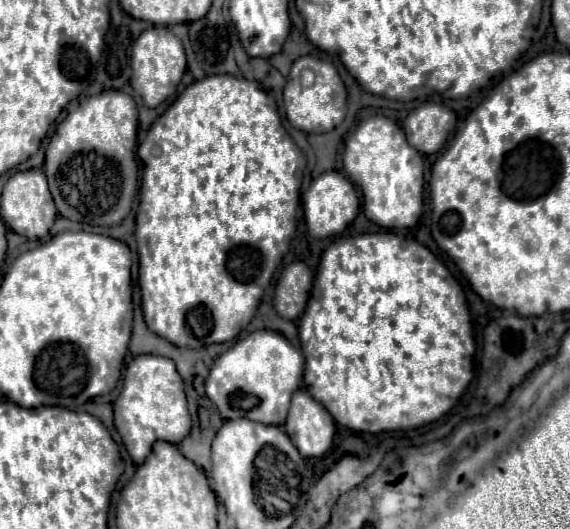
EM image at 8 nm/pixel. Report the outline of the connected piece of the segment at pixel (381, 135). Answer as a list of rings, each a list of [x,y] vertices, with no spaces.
[[[376,115],[356,127],[356,133],[346,139],[344,169],[362,189],[364,213],[370,221],[386,229],[406,229],[418,223],[422,215],[424,161],[422,155],[408,145],[404,131],[392,119]]]

